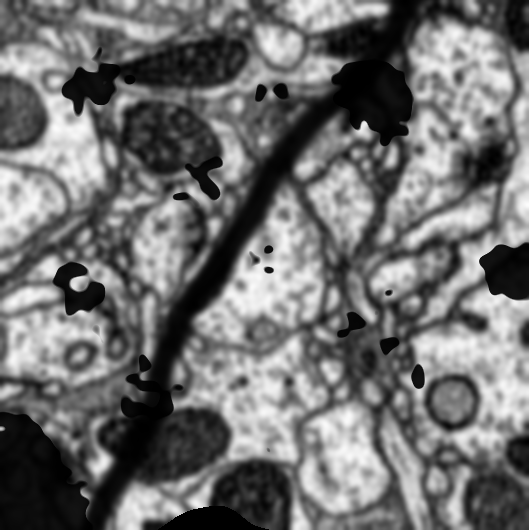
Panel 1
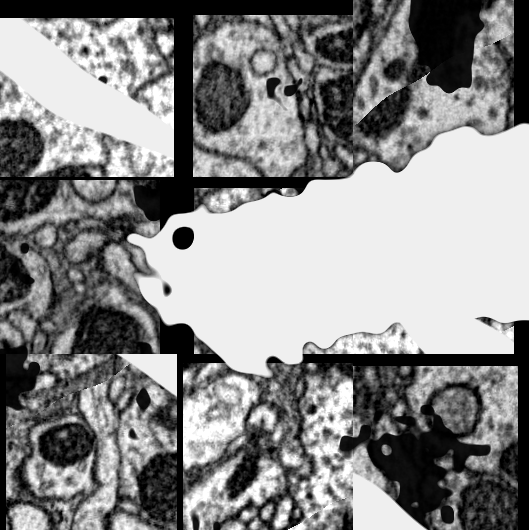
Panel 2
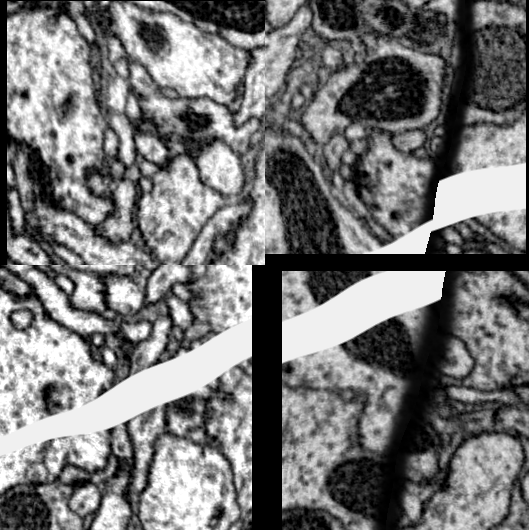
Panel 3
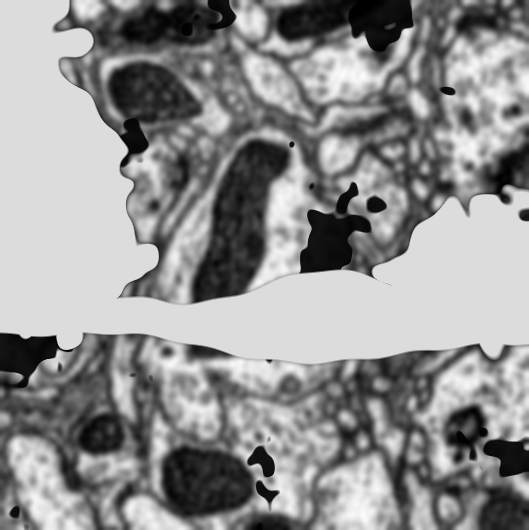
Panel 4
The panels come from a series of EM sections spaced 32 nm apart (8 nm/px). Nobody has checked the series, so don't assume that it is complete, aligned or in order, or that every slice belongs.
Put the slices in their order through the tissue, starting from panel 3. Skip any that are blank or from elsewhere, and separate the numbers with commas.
3, 4, 1, 2

